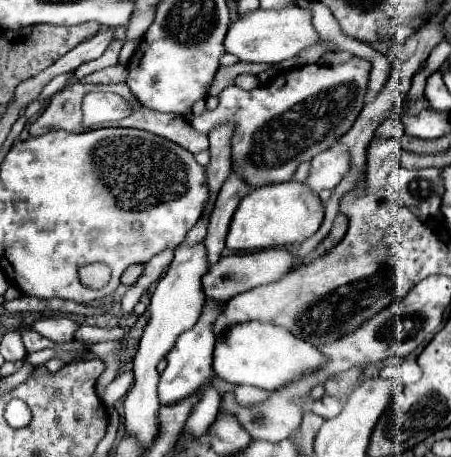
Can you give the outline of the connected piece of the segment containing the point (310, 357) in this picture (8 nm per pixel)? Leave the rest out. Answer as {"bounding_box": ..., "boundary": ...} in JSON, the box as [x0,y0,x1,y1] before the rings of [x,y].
{"bounding_box":[214,320,324,392],"boundary":[[[250,320],[244,324],[236,324],[228,328],[224,336],[214,346],[214,372],[218,378],[224,378],[230,384],[250,384],[272,392],[282,388],[296,376],[316,370],[316,366],[324,364],[324,356],[308,342],[300,340],[286,328],[278,328],[272,322]]]}

